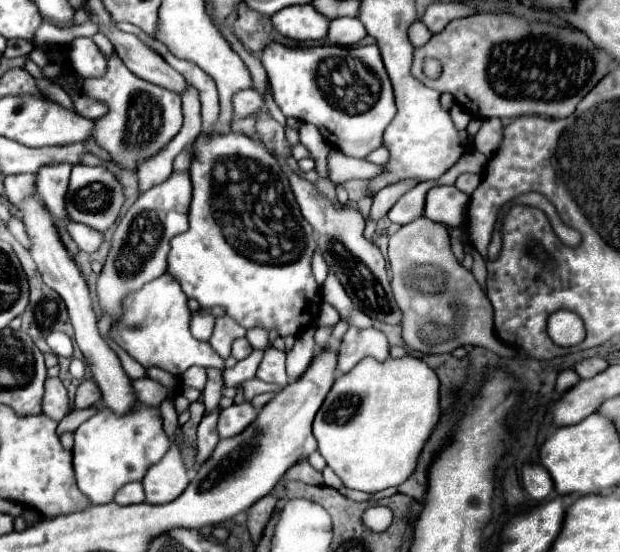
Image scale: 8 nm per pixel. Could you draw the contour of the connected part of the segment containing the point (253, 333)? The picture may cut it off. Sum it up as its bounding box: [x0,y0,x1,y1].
[245,327,269,349]

